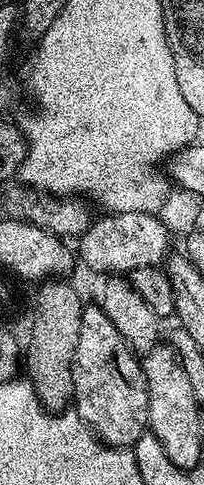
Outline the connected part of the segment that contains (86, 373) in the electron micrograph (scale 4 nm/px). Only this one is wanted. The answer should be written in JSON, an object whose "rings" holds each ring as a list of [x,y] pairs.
{"rings":[[[93,304],[93,306],[86,305],[81,312],[79,344],[75,347],[75,356],[73,357],[73,392],[71,398],[75,403],[77,415],[85,422],[89,423],[89,427],[93,429],[93,433],[96,434],[106,446],[131,448],[139,440],[139,436],[143,436],[147,432],[149,424],[149,417],[147,416],[147,392],[145,391],[145,375],[141,372],[141,363],[138,355],[127,344],[127,340],[123,340],[123,336],[119,336],[115,324],[111,324],[111,320],[107,320],[107,312],[103,312],[100,305],[97,304]]]}

